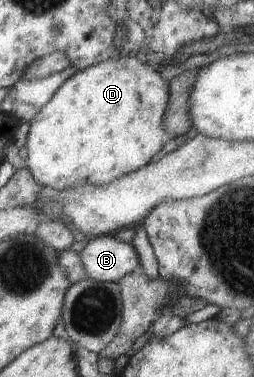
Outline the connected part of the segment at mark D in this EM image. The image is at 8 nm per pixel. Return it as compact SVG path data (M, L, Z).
M121 57L113 60L104 60L103 62L76 72L73 77L70 77L58 91L54 93L50 101L37 111L36 116L30 122L26 143L28 157L26 157L25 160L26 168L30 171L34 180L41 187L50 187L54 190L68 190L85 183L101 186L109 184L113 179L136 171L139 167L152 161L152 157L168 142L165 128L163 129L163 115L169 100L169 85L167 82L155 68L155 65L145 64L137 57Z

